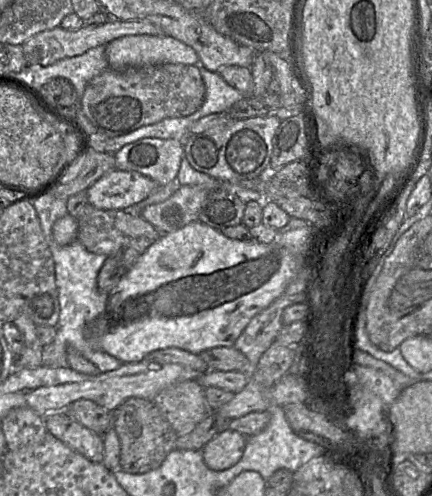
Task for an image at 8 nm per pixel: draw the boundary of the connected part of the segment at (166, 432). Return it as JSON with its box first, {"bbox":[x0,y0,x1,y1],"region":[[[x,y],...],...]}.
{"bbox":[113,397,178,474],"region":[[[133,397],[113,412],[113,429],[120,441],[120,468],[132,474],[157,469],[170,452],[176,449],[178,434],[153,401]]]}

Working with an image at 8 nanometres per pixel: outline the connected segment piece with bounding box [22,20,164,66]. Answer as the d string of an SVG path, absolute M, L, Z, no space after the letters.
M110 20L104 24L97 26L86 26L79 30L66 30L61 26L57 26L50 30L39 32L23 44L23 51L30 65L49 66L57 61L81 55L87 50L97 47L99 45L107 45L109 42L128 35L149 34L153 36L164 36L160 26L146 21L120 21Z

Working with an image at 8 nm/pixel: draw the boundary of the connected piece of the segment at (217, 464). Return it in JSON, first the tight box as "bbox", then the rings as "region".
{"bbox":[201,430,247,471],"region":[[[234,430],[220,432],[201,449],[204,463],[214,471],[231,468],[242,458],[246,439],[247,437]]]}

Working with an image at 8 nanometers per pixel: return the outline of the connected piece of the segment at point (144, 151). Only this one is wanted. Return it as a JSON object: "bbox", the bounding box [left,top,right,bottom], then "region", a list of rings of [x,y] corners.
{"bbox":[113,138,184,187],"region":[[[142,138],[113,155],[114,168],[138,172],[164,187],[176,180],[184,149],[176,139]]]}

